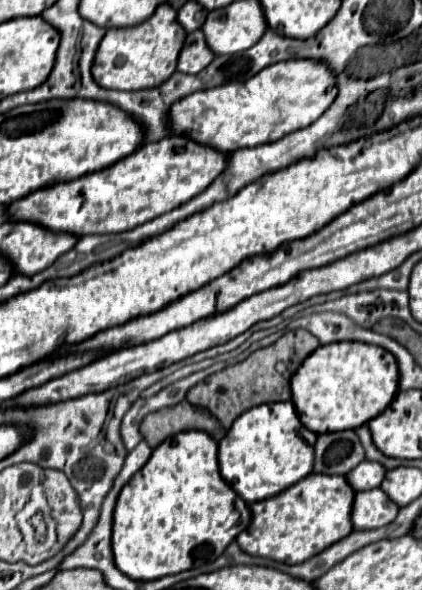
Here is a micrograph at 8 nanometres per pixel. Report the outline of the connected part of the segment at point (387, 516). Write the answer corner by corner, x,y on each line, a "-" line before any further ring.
367,490
367,492
357,492
355,502
353,502
353,528
355,530
375,530
391,524
397,518
399,506
383,494
383,490

